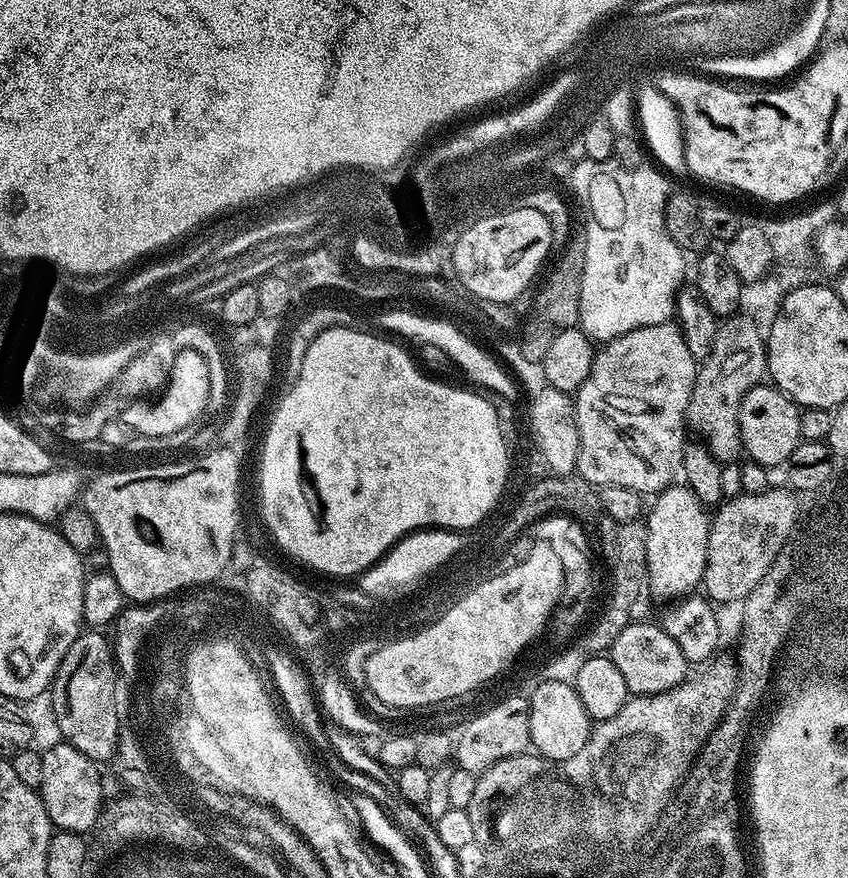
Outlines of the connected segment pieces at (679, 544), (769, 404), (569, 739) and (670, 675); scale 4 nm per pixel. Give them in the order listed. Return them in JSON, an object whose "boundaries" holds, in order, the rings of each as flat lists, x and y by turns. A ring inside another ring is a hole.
{"boundaries":[[[669,486,651,501,646,512,648,533,646,534,646,558,648,559,649,593,656,596,672,596,668,598,683,598,693,590,701,587,704,571,708,565,708,530,710,527,709,509,686,486]],[[761,382,750,389,742,398,742,406,740,407,740,433,742,434,747,459,765,466,773,466,772,464,783,465,789,460,792,452,801,444,800,414,801,409,796,403,771,383]],[[541,679,541,684,527,697,530,714,531,747,549,762,555,760,575,761,586,746,594,727,582,698,567,679]],[[631,621,616,636,610,648,609,658,622,673,631,695,652,695,665,692,678,685,690,672,690,665,684,653,678,647,678,642,666,634,659,623]]]}

